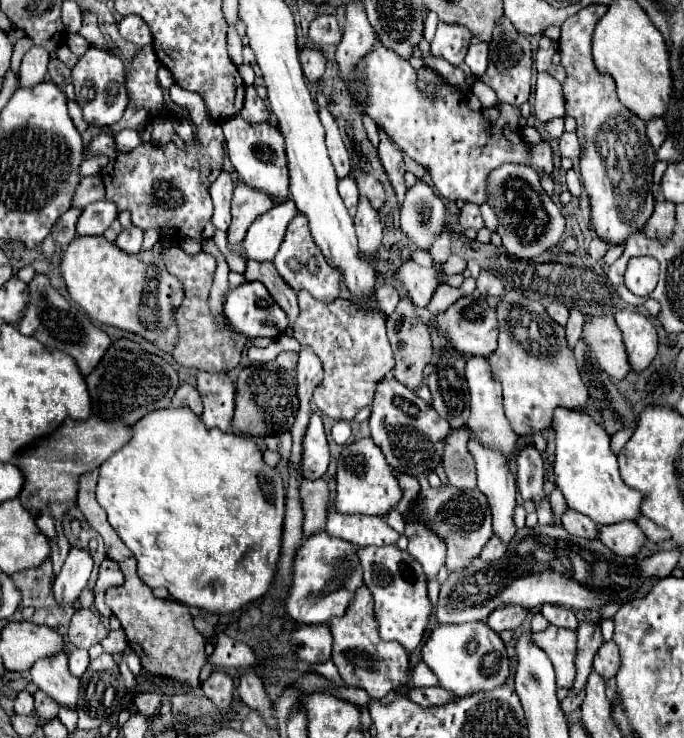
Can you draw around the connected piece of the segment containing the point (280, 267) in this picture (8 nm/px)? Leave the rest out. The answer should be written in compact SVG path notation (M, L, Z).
M296 214L292 222L288 224L284 242L274 258L274 266L280 272L280 276L296 290L308 290L314 298L320 298L322 302L332 302L332 298L340 296L340 274L332 270L326 262L320 250L316 250L316 244L312 242L312 236L308 234L308 220L302 214Z

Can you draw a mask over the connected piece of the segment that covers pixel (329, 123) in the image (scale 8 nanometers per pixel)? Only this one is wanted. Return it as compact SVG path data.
M328 108L320 110L320 120L322 120L322 126L326 128L326 148L330 152L330 160L334 164L334 168L336 168L338 180L342 180L342 178L346 178L350 174L350 168L352 168L348 150L346 150L346 146L342 142L338 126L336 126L332 114L328 112Z

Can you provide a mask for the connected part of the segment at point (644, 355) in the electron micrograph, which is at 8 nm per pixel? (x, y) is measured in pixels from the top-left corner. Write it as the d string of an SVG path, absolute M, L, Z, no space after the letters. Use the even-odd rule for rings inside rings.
M618 310L616 324L622 330L632 370L642 372L654 360L658 350L654 324L650 322L650 318L638 314L636 310Z

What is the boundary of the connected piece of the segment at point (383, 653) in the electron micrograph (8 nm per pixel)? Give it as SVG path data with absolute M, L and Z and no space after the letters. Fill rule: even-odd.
M366 586L356 592L356 598L352 600L352 606L348 606L344 618L334 618L330 622L330 630L334 636L332 662L346 686L366 690L372 700L386 700L390 692L398 692L410 684L410 656L398 642L384 642L380 638L372 594Z

